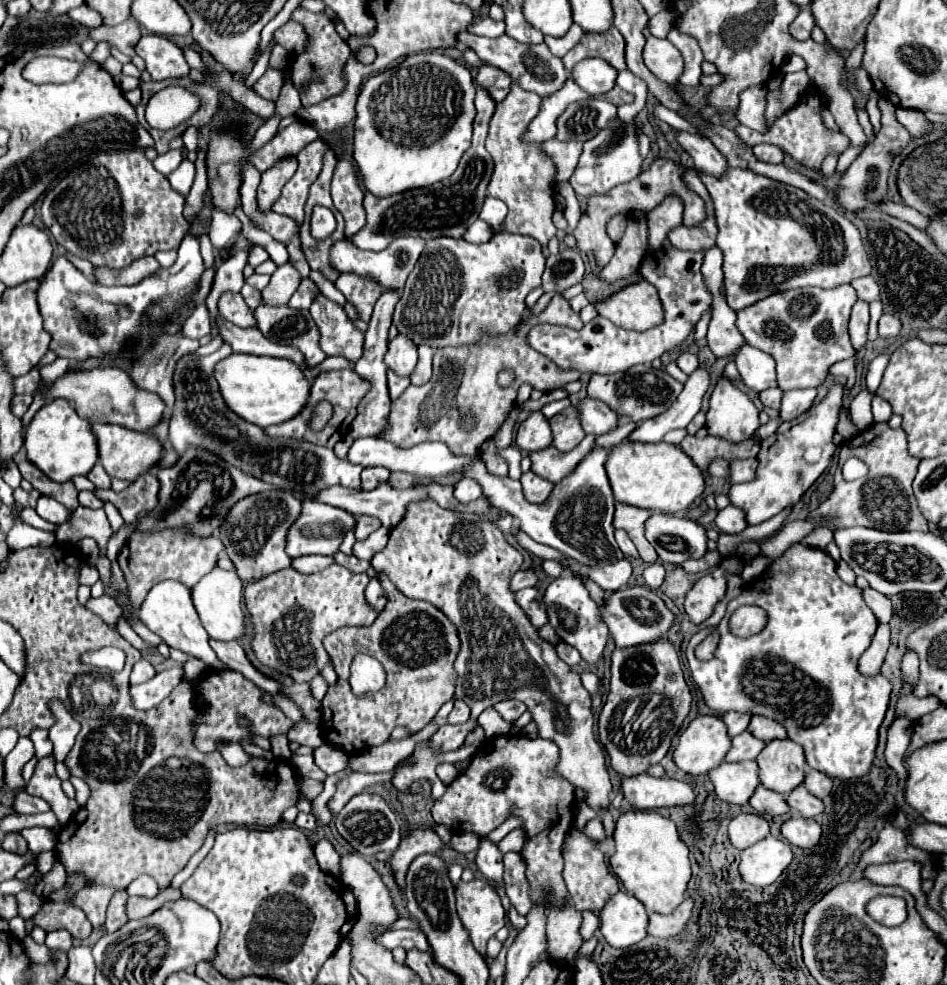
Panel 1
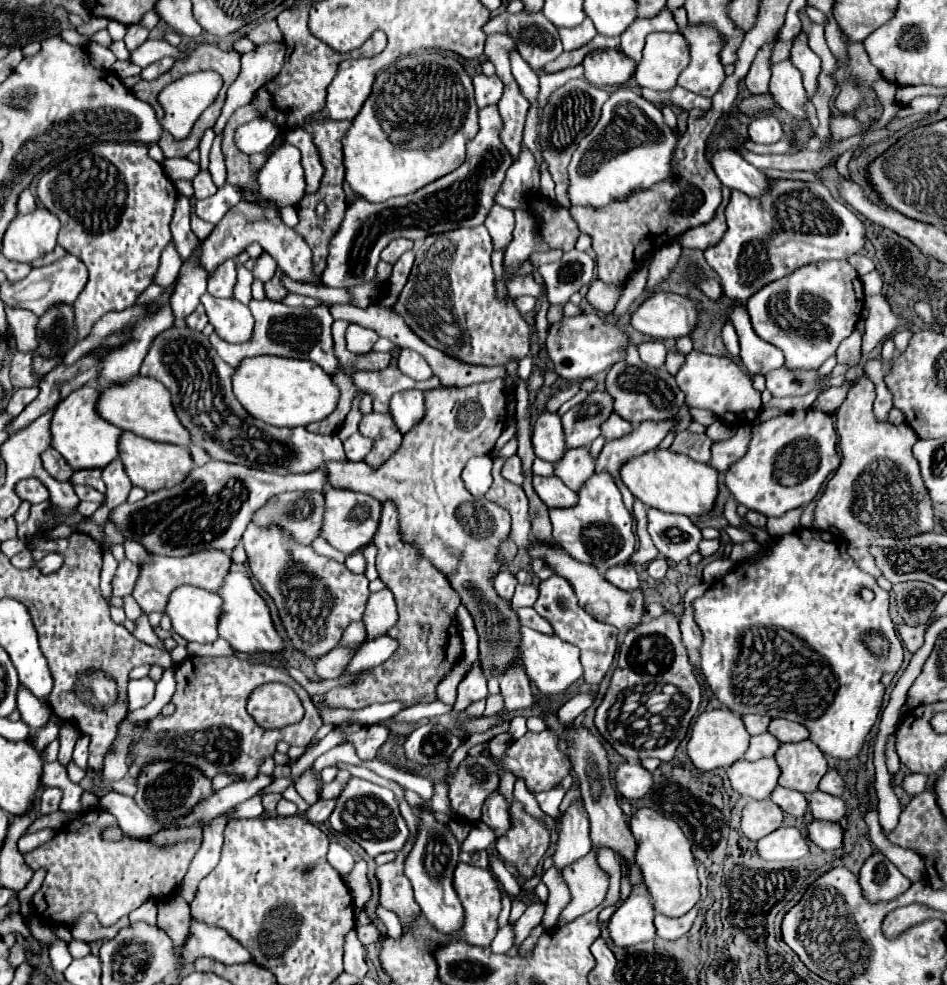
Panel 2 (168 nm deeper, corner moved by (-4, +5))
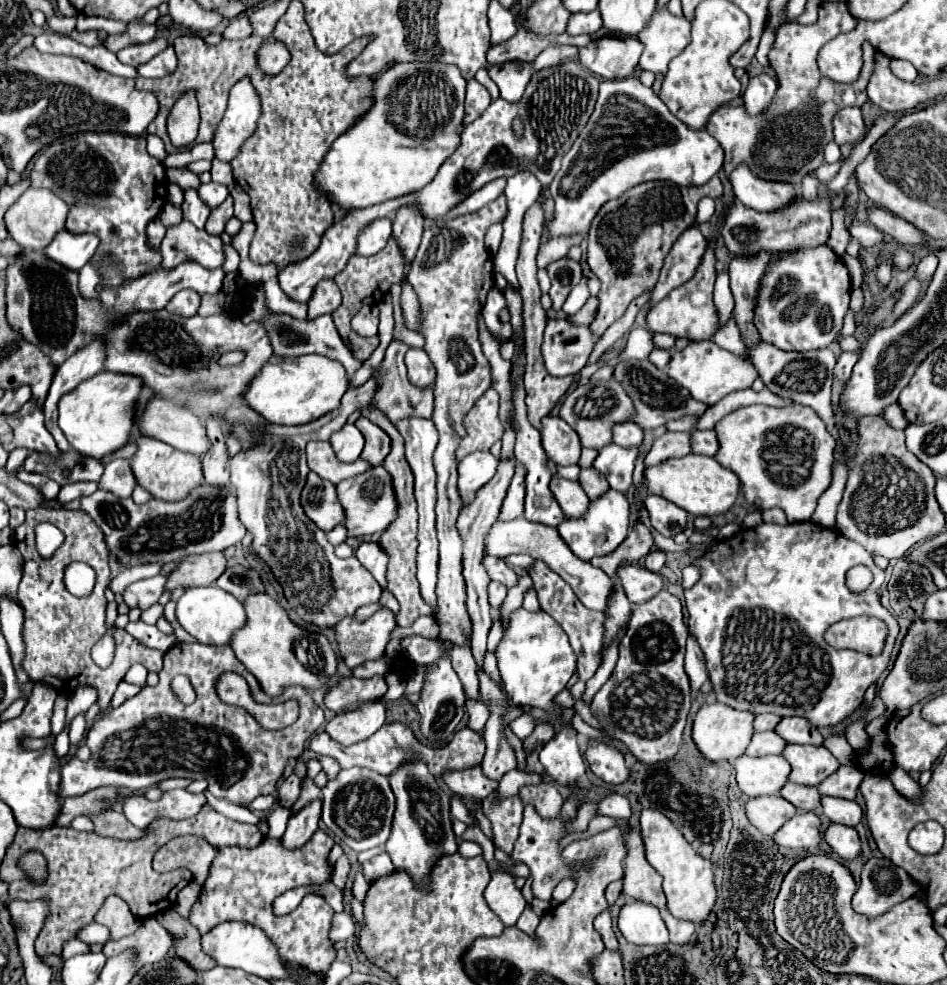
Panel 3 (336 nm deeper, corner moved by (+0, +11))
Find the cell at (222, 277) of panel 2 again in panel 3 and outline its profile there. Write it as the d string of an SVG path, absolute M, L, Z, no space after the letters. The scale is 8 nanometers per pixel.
M182 220L180 224L168 228L160 252L162 264L168 270L170 266L178 266L178 254L188 260L196 260L206 268L218 268L224 264L220 236L212 236L204 228L196 228L188 220Z

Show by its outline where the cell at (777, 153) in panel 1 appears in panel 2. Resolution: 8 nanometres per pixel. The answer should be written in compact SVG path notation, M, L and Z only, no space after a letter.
M760 116L760 118L754 118L752 124L748 126L748 136L756 144L774 144L782 140L784 132L776 116Z

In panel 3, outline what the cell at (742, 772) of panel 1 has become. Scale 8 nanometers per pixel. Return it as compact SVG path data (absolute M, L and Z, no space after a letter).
M740 756L734 762L736 782L748 796L772 796L788 782L792 766L784 756L774 758L750 758Z

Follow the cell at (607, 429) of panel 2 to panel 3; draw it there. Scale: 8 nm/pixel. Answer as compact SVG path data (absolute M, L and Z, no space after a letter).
M634 422L614 426L614 442L624 448L640 448L644 442L644 430Z

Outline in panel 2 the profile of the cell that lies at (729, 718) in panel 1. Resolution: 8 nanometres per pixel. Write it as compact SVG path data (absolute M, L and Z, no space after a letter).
M746 714L746 716L742 716L742 722L744 722L748 734L754 736L754 734L766 732L770 718L768 716L758 716L758 714Z

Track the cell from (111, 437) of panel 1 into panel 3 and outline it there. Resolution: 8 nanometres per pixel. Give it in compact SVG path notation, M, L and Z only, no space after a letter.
M150 436L138 438L138 450L136 450L134 458L130 460L130 466L134 470L134 476L138 478L138 484L142 488L146 488L154 498L160 498L164 502L180 502L194 488L198 488L204 482L200 456L180 452L180 450L168 446L166 442L160 442Z

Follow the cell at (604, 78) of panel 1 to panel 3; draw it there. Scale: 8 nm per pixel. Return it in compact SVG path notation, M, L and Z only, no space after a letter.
M602 36L580 48L580 64L606 80L626 78L634 72L642 50L636 36Z

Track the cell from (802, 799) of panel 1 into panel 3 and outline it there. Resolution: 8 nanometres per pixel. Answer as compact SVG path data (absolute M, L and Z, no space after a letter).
M822 796L822 812L834 824L858 826L860 820L862 820L862 808L852 800L840 800L840 798Z

